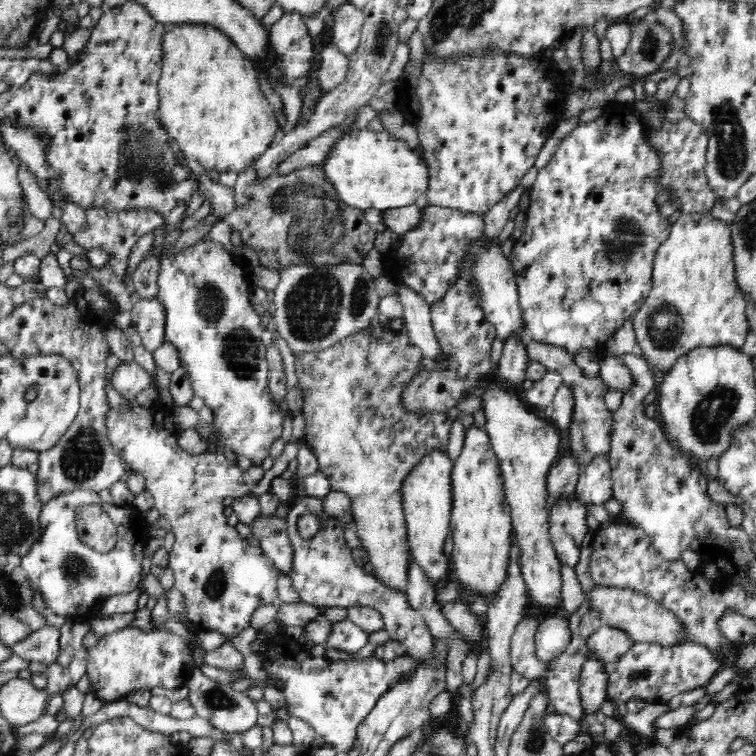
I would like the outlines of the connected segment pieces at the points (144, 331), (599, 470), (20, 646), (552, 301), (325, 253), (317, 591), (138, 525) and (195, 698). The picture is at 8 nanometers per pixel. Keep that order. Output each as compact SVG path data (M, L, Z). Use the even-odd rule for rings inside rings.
M140 298L132 306L131 319L148 352L153 353L162 346L166 334L166 311L157 298Z
M598 455L582 467L574 494L584 506L604 504L613 498L612 485L609 456Z
M45 625L43 628L40 628L40 630L32 632L28 638L23 640L23 642L6 647L13 651L13 655L20 656L23 660L26 660L29 663L38 662L49 667L50 665L57 663L61 645L60 640L61 630L56 626Z
M610 101L604 107L604 112L596 120L590 123L583 123L582 125L578 124L561 142L547 165L538 170L536 183L529 190L530 205L525 213L526 228L524 228L523 235L514 240L514 249L509 256L518 287L524 332L528 336L528 340L552 344L555 347L563 348L572 356L575 356L578 350L583 348L593 352L601 351L606 342L614 336L614 332L632 314L637 312L648 294L650 294L653 260L656 257L658 248L667 240L666 236L670 234L671 226L668 217L660 214L658 211L660 206L660 202L657 200L659 188L653 179L660 170L660 155L648 144L646 136L643 136L642 124L636 122L638 120L639 118L631 115L631 108L628 105Z
M256 162L238 173L234 186L234 209L222 219L232 230L238 230L242 242L258 252L266 252L266 260L259 265L272 270L295 265L342 265L343 262L361 264L374 248L376 231L366 220L365 211L347 206L336 198L333 185L324 176L321 166L294 170L285 176L258 177Z
M302 497L300 502L289 507L287 515L287 531L290 544L294 547L292 565L290 568L291 584L299 599L314 607L358 607L368 606L382 614L385 630L390 639L396 640L406 647L405 655L415 662L430 658L435 648L435 639L431 636L429 627L418 611L410 607L407 593L400 593L382 585L376 577L364 573L363 567L356 565L352 557L352 548L346 545L343 523L326 515L321 522L320 530L312 538L302 538L298 533L296 522L302 510L320 509L321 498Z
M75 489L62 492L43 505L41 515L41 539L21 557L21 566L27 572L27 580L40 590L47 608L54 614L70 618L81 617L89 608L103 604L109 597L129 594L139 588L142 580L144 546L149 536L149 524L134 506L104 504L98 492ZM80 505L101 505L117 526L115 547L107 553L96 552L79 539L75 525L76 509Z
M198 668L191 673L186 683L189 687L188 699L194 705L196 714L210 721L212 727L223 733L244 733L257 726L259 714L256 710L256 702L244 695L244 692L234 690L229 684L204 676Z

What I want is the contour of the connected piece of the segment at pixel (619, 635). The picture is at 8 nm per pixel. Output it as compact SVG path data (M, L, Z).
M608 625L598 628L598 631L586 640L588 654L604 664L618 661L634 644L626 632Z

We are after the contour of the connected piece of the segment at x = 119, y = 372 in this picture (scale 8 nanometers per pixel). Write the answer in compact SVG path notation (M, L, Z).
M135 361L122 362L113 371L111 384L124 398L134 400L138 393L151 386L152 375Z

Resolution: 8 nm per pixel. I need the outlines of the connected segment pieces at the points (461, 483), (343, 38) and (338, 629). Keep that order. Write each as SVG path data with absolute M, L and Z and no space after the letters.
M471 425L465 430L461 454L453 461L451 485L451 574L455 575L468 593L495 597L508 578L513 524L499 460L491 448L488 433L483 428Z
M346 2L337 8L332 26L333 43L347 56L354 54L361 41L361 30L365 21L363 9Z
M350 620L332 621L332 632L328 634L326 645L339 651L356 654L369 643L369 634L362 631Z

